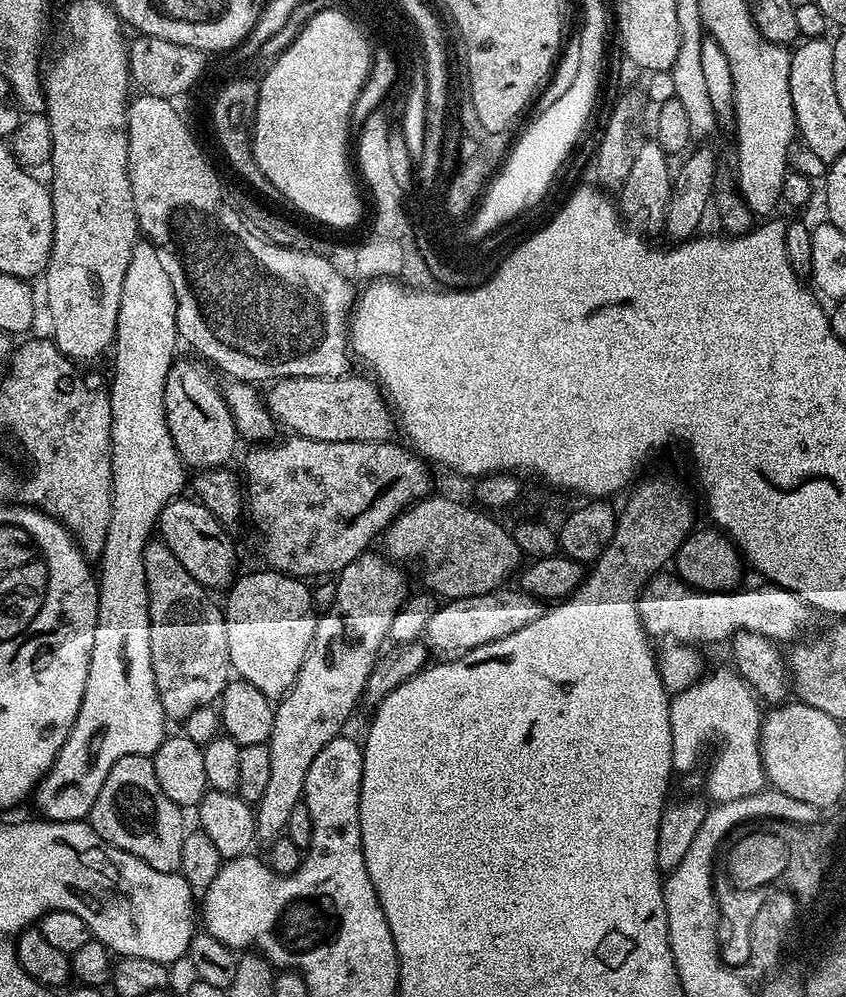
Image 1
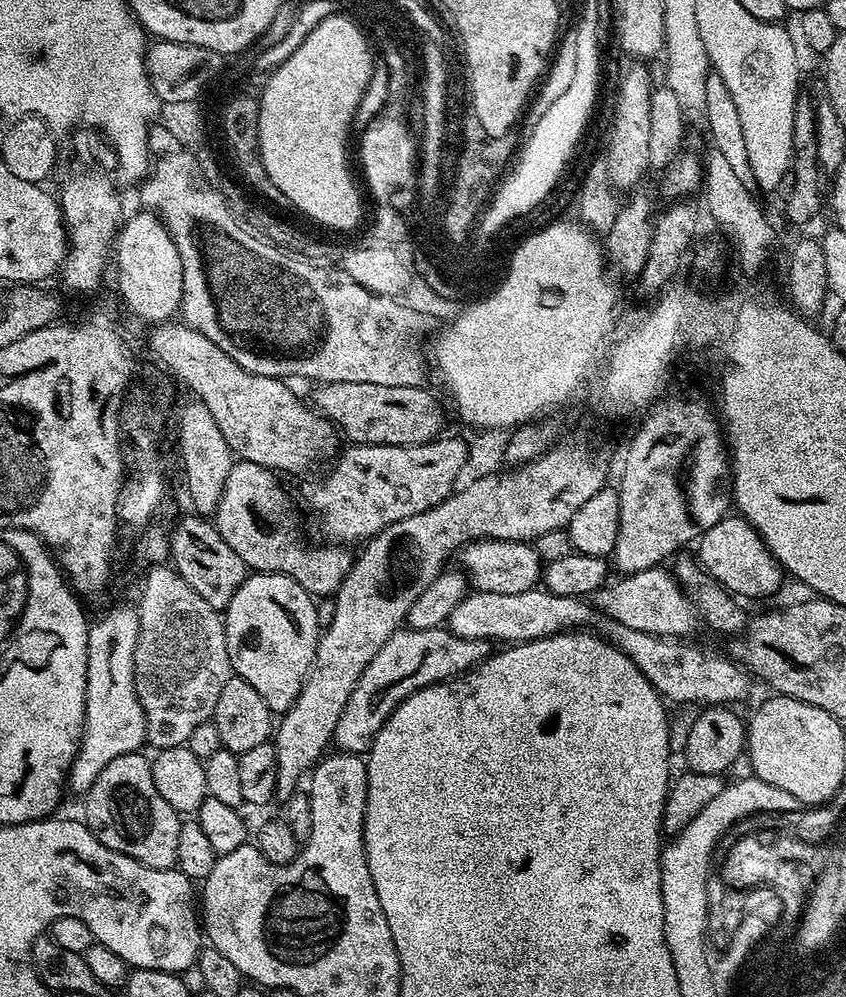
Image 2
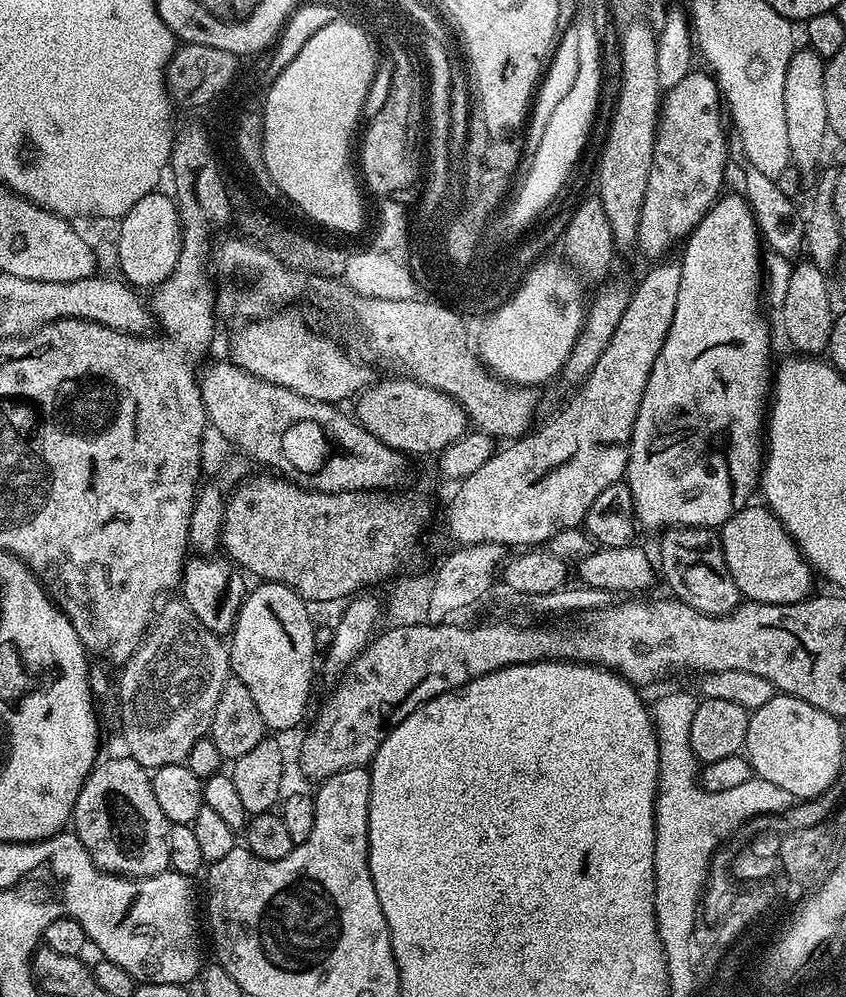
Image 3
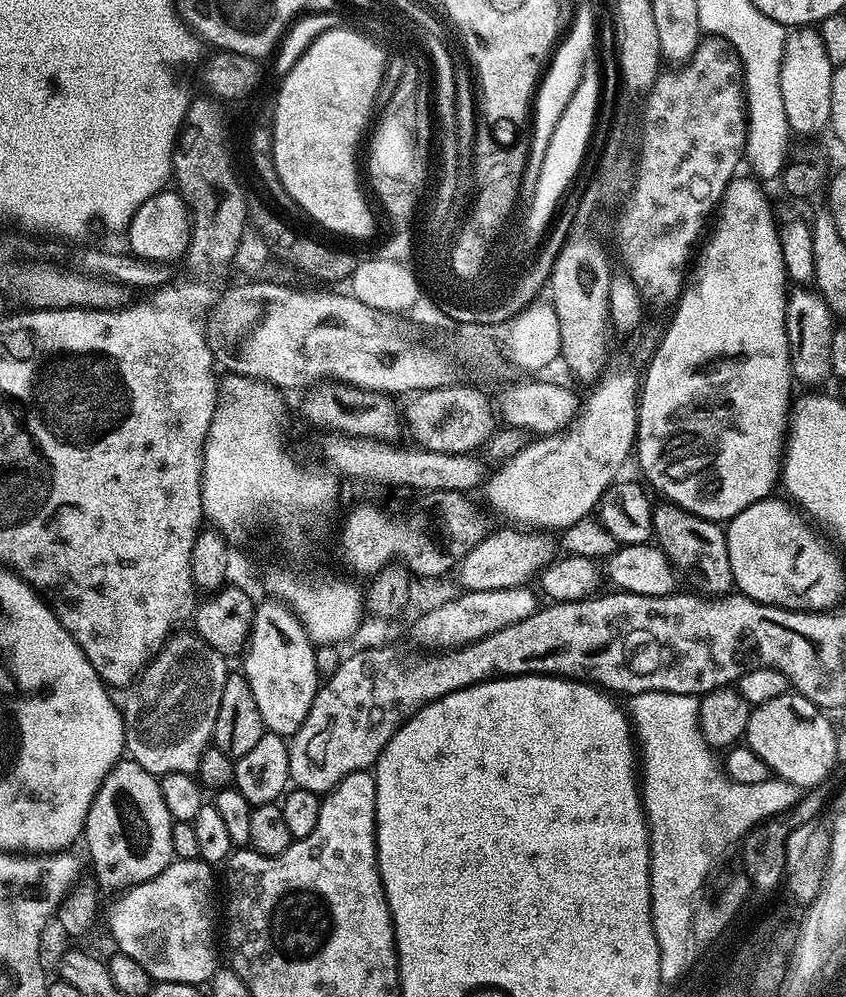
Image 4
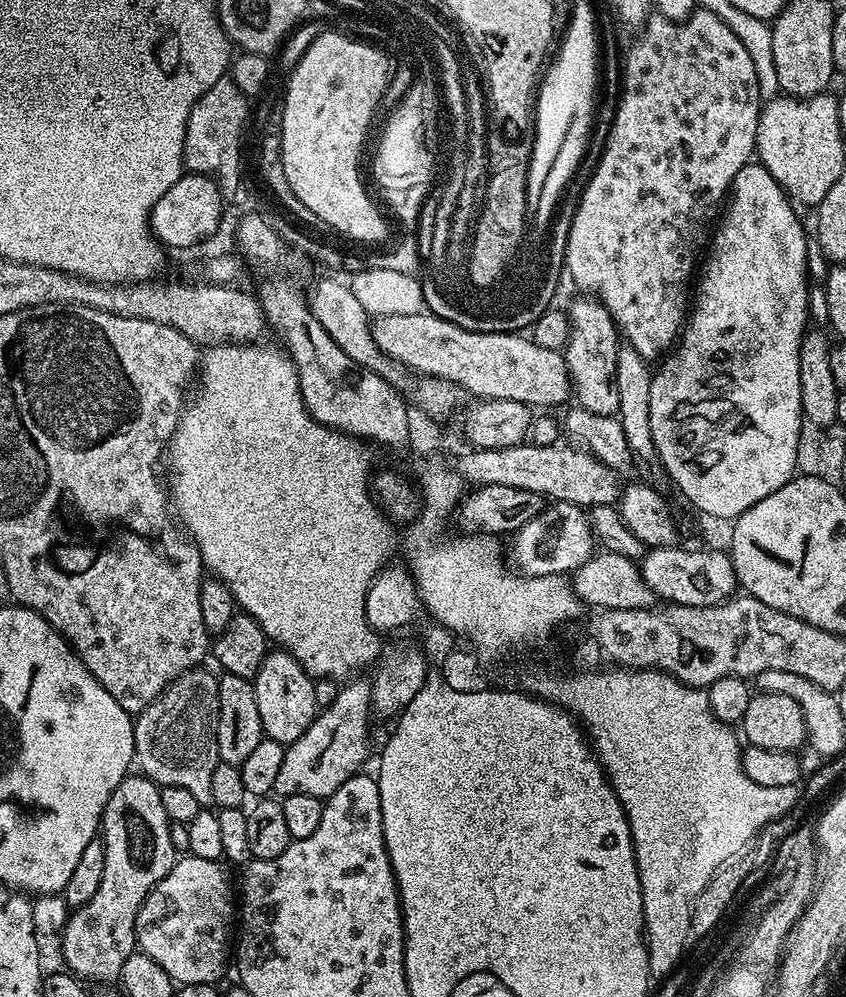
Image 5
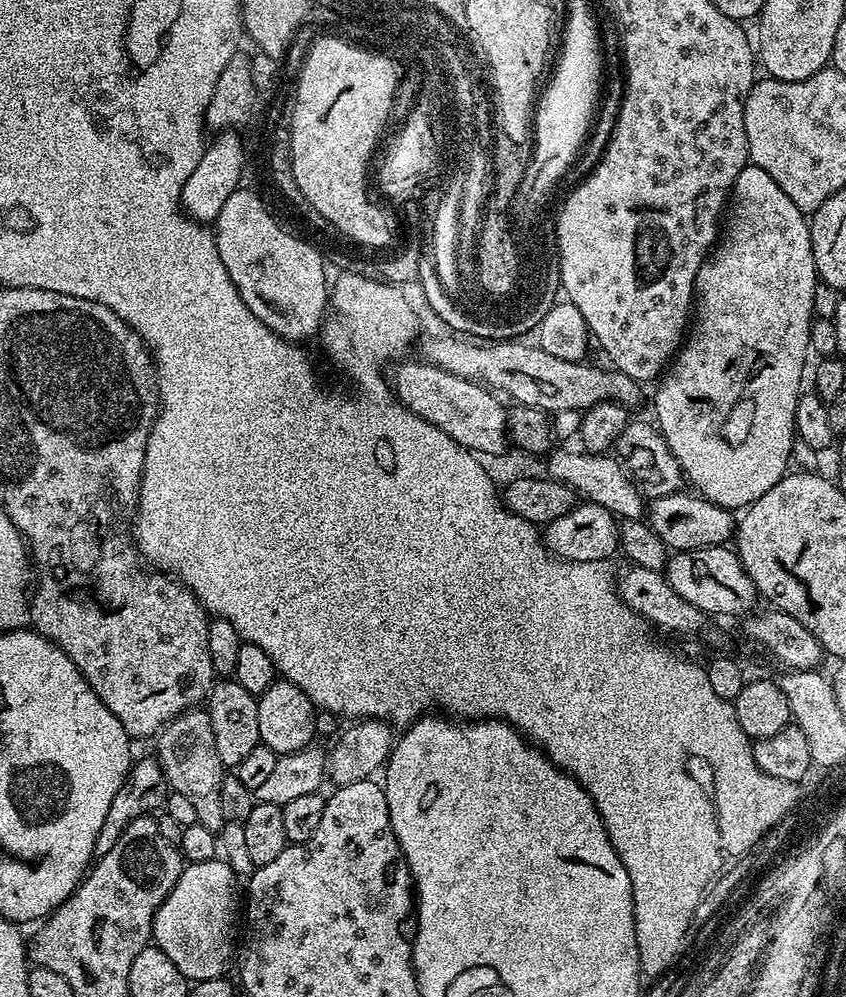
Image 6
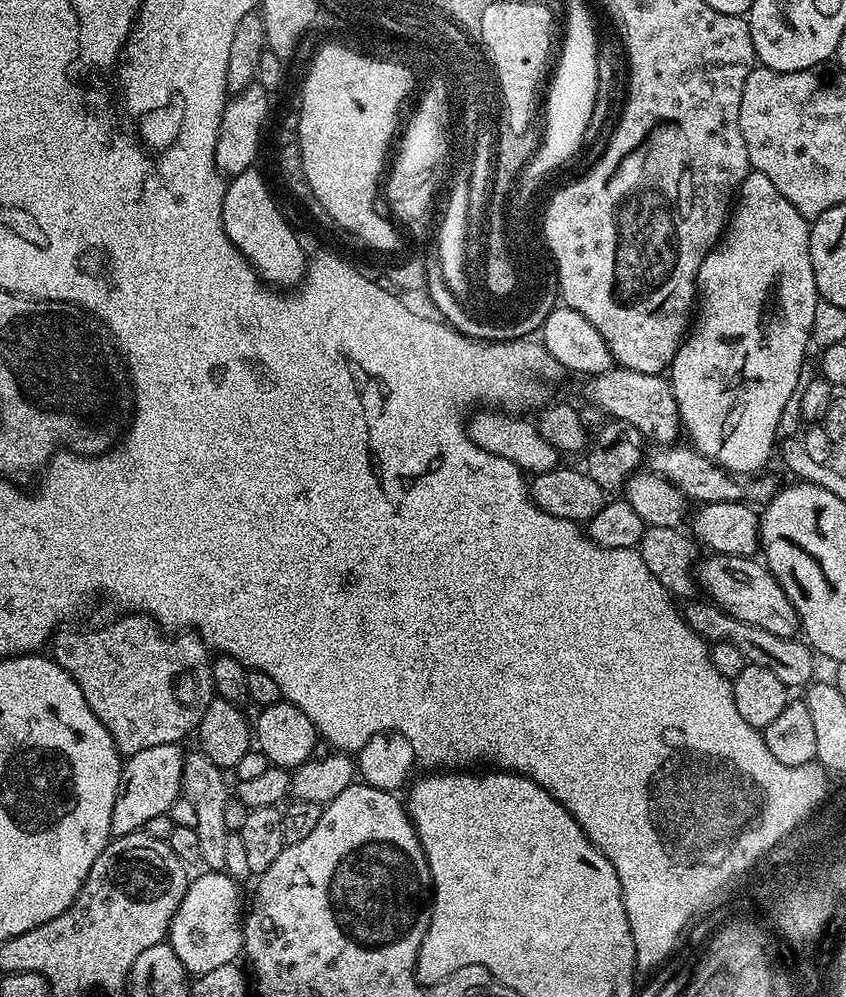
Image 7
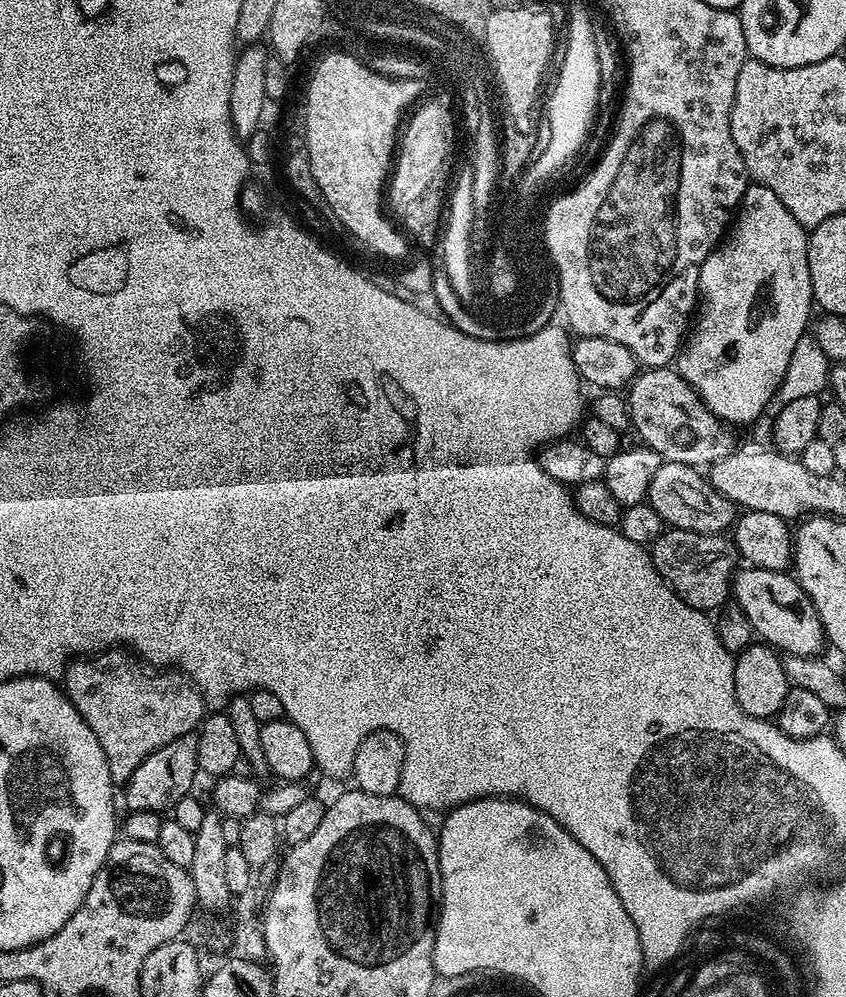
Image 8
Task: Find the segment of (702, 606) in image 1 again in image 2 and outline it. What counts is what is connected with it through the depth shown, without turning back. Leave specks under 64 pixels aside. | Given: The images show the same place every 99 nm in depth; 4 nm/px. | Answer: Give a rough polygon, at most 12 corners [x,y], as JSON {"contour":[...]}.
{"contour":[[667,567],[595,593],[603,615],[661,638],[688,638],[698,611]]}

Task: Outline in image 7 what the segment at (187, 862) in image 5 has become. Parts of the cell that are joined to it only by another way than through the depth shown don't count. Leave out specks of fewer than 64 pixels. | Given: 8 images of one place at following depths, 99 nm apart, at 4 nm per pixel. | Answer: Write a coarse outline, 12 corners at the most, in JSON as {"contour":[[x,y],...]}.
{"contour":[[223,870],[191,881],[167,943],[190,974],[244,946],[241,885]]}

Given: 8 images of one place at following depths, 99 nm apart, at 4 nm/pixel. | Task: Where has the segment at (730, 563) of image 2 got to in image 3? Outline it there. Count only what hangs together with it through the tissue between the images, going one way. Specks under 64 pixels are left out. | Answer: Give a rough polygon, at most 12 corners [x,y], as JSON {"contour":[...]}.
{"contour":[[767,507],[719,529],[741,597],[796,604],[814,569]]}

